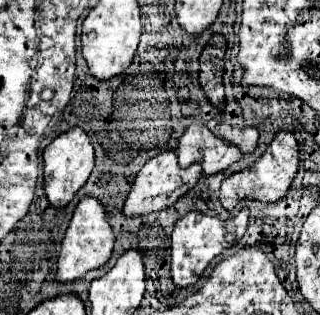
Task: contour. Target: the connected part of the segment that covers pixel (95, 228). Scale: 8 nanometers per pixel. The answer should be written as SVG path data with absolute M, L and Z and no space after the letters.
M90 195L84 197L76 205L74 215L70 219L70 225L66 229L66 235L62 239L56 279L64 281L64 283L74 281L74 279L82 279L86 271L102 267L110 259L112 247L114 247L114 231L108 223L108 213L106 213L104 205L96 197L90 197Z

